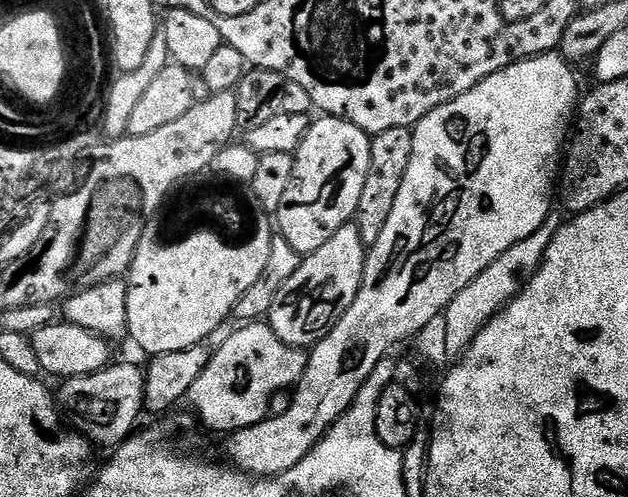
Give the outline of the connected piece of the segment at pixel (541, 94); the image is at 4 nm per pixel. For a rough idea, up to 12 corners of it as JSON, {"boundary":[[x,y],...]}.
{"boundary":[[555,51],[413,126],[357,299],[285,415],[297,467],[398,341],[553,212],[581,89]]}

